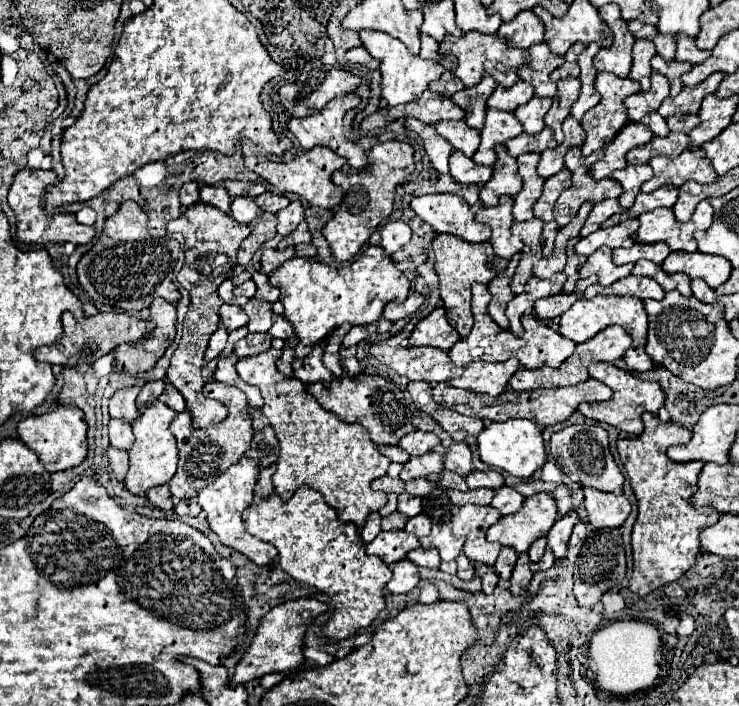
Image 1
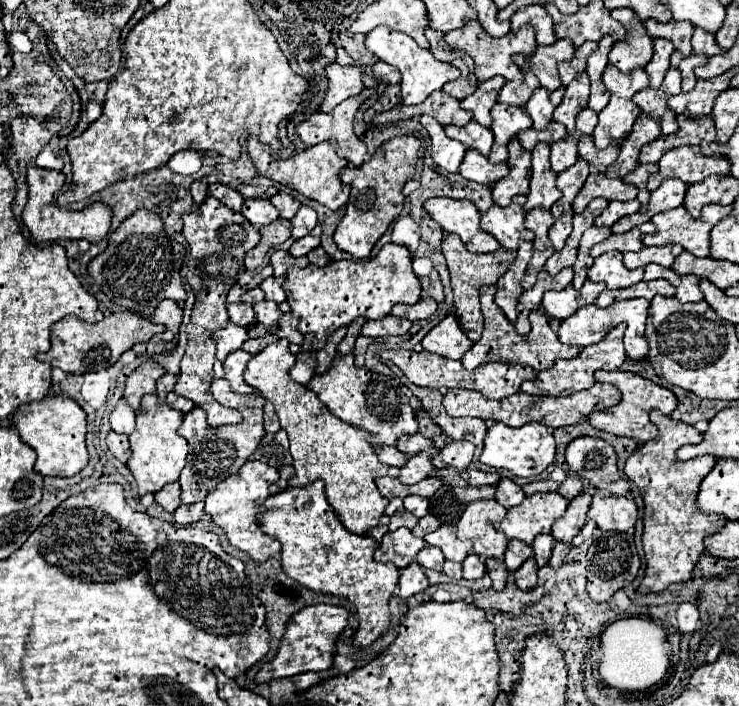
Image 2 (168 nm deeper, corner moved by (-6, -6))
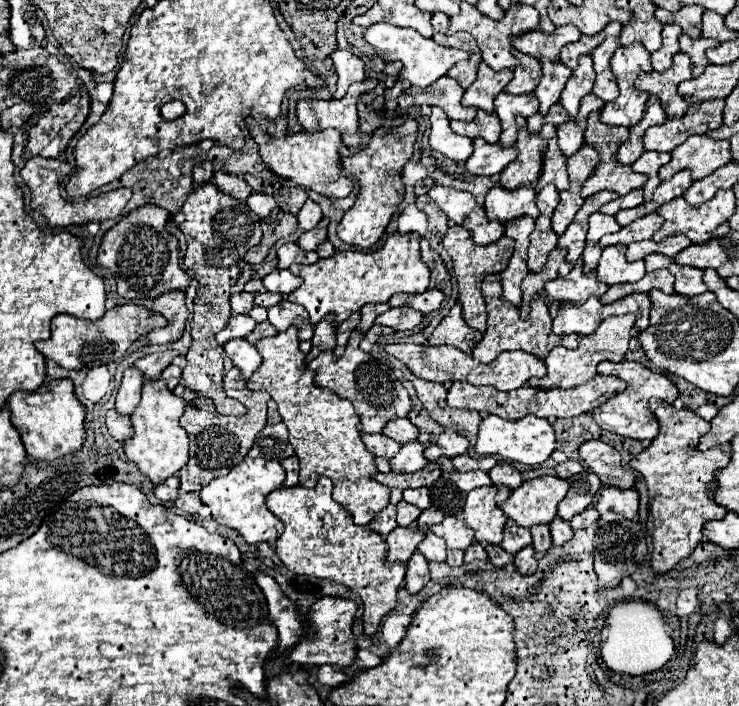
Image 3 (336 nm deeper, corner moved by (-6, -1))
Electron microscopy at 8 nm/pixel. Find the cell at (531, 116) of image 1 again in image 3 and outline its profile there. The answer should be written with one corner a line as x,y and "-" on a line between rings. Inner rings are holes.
549,58
541,60
541,68
543,68
543,76
541,76
541,82
535,88
535,96
539,98
539,104
541,104
539,112
547,114
549,108
555,102
559,102
563,86
571,76
571,68
565,66
561,60
553,62

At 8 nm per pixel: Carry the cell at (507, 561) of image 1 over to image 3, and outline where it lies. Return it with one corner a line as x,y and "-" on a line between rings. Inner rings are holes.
507,520
505,524
505,530
503,530
503,542
501,546
511,552
511,554
517,554
521,548
529,546
531,544
531,532
529,528
521,528
515,520

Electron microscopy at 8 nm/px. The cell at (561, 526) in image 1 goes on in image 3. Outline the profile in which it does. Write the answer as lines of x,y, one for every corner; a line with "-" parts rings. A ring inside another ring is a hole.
583,470
581,474
573,476
571,478
571,484
569,484
569,492
567,496
559,502
559,516
563,520
571,520
575,514
583,512
585,508
589,508
593,504
593,498
595,494
599,492
601,488
601,482
599,482
599,476
593,474
591,470

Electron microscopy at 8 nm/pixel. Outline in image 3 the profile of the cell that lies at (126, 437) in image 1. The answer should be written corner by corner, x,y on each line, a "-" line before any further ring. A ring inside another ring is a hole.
129,366
123,374
121,388
115,400
115,408
119,410
119,414
127,414
127,416
133,414
133,410
141,400
141,388
143,388
143,374
135,366

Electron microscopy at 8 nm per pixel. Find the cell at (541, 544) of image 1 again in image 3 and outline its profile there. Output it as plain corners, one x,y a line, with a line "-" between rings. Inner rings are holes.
541,524
541,526
531,528
531,534
533,534
533,548
535,548
535,554
541,558
541,556
551,548
549,528
547,528
545,524

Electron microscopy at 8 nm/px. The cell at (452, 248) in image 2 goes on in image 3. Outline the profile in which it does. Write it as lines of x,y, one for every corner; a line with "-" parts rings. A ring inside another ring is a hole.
451,226
443,238
443,246
449,252
451,260
453,260
453,270
455,270
455,278
459,284
459,302
463,306
463,320
467,322
467,326
485,332
487,328
487,312
485,312
485,300
481,294
481,282
485,278
485,274
499,274
503,272
503,268
507,266
511,254
513,254
513,240
503,236
493,244
487,246
479,246
473,242
473,238
469,236
469,232
463,226

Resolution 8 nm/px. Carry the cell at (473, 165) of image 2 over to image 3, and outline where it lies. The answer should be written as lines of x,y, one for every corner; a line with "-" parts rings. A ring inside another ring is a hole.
475,138
473,142
475,142
475,152
465,162
465,166
471,174
497,176
511,160
517,158
517,148
515,146
503,148
499,142
489,144
483,138

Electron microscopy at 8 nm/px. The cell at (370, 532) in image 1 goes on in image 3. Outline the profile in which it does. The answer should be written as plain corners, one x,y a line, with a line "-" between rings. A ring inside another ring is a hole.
389,504
387,508
381,510
379,516
375,516
375,520
369,524
369,528
373,528
375,532
379,532
381,536
387,536
395,526
397,526
397,520
395,520
395,506

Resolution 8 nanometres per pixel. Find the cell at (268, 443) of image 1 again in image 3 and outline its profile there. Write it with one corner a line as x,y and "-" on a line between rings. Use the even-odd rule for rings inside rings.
283,422
275,426
265,426
257,438
253,448
249,450
251,458
267,458
267,460
285,460
287,456
293,456
293,446
289,444
287,426

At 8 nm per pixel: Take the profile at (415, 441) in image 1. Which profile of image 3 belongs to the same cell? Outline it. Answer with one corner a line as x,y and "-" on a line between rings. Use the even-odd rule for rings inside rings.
395,418
395,420
389,420
389,424
385,424
383,428
383,434
397,440
399,444
405,444
405,442
413,442
417,440
419,432
417,428
409,422
409,418

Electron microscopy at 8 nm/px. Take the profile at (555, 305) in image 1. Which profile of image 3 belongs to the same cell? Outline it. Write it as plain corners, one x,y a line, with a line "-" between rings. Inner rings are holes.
583,260
575,262
575,268
567,276
559,276
545,284
549,298
557,302
585,302
589,296
601,296
607,290
607,284
601,284
595,272
583,272

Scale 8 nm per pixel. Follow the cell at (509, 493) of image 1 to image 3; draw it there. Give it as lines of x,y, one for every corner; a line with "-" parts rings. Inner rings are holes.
497,462
491,470
489,470
489,478
493,484
505,484
507,488
515,490
517,486
523,484
523,478
519,474
517,468
513,468
509,462

